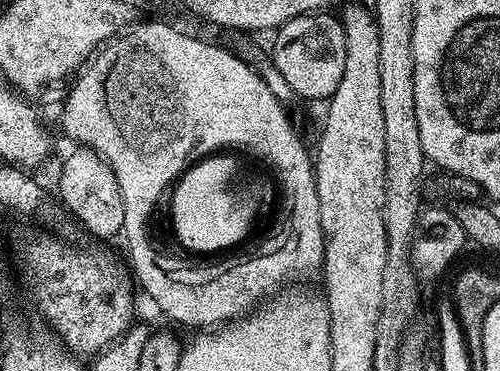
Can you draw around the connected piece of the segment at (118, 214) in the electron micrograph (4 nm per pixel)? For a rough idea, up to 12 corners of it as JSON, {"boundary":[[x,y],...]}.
{"boundary":[[74,147],[57,188],[98,241],[122,235],[123,202],[111,166]]}

